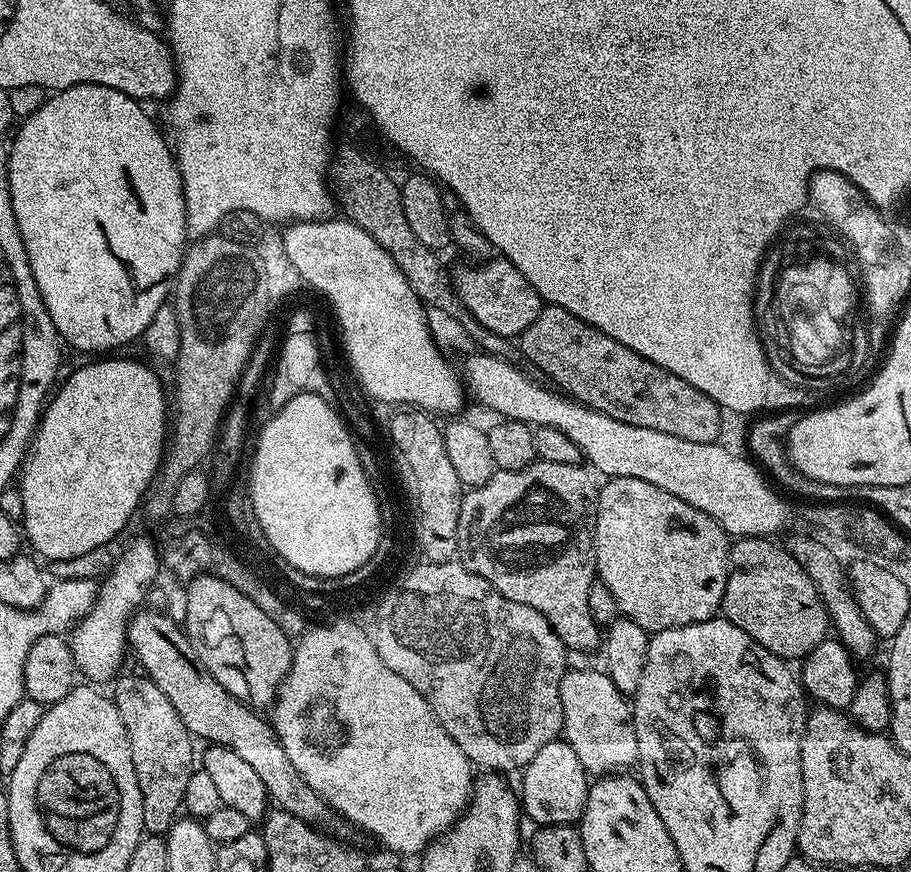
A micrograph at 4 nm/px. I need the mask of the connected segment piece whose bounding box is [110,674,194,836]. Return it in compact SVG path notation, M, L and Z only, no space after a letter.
M149 676L115 677L116 689L110 692L116 704L118 718L126 726L126 738L130 742L130 758L134 758L134 774L138 774L138 786L142 790L142 822L145 833L164 836L172 829L172 824L181 815L184 806L186 785L194 770L192 764L192 744L194 737L186 730L178 710L170 703L170 698L158 690Z

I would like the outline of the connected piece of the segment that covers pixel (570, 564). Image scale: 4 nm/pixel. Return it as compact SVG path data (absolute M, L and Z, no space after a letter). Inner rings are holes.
M541 459L522 470L498 470L481 488L465 491L462 514L458 518L458 556L464 567L486 578L486 582L490 582L498 594L510 598L510 602L522 602L538 610L572 654L592 652L595 648L597 651L602 644L601 625L591 616L589 607L590 586L598 578L596 551L592 545L598 484L592 481L591 475L593 473L580 464Z

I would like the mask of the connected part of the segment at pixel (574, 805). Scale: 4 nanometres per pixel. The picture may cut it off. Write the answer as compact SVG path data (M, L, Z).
M563 738L546 742L531 762L522 769L524 776L524 796L522 792L522 812L536 823L536 826L550 824L571 824L579 821L586 806L590 776L585 772L582 762Z

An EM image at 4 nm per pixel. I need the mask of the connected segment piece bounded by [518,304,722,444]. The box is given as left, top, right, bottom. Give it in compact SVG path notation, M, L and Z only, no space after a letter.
M553 304L541 307L538 318L534 318L534 322L530 322L518 338L518 347L525 361L541 372L541 377L549 376L561 393L571 396L578 404L598 410L618 422L658 430L662 434L674 434L674 438L682 438L686 442L715 444L721 439L722 408L713 397L702 394L702 390L690 386L690 382L678 378L678 374L670 374L670 370L642 358L642 354L630 350L630 346L622 346L622 342L610 338L610 334L602 334L602 330L582 322L582 318L570 314L570 310L562 310Z

